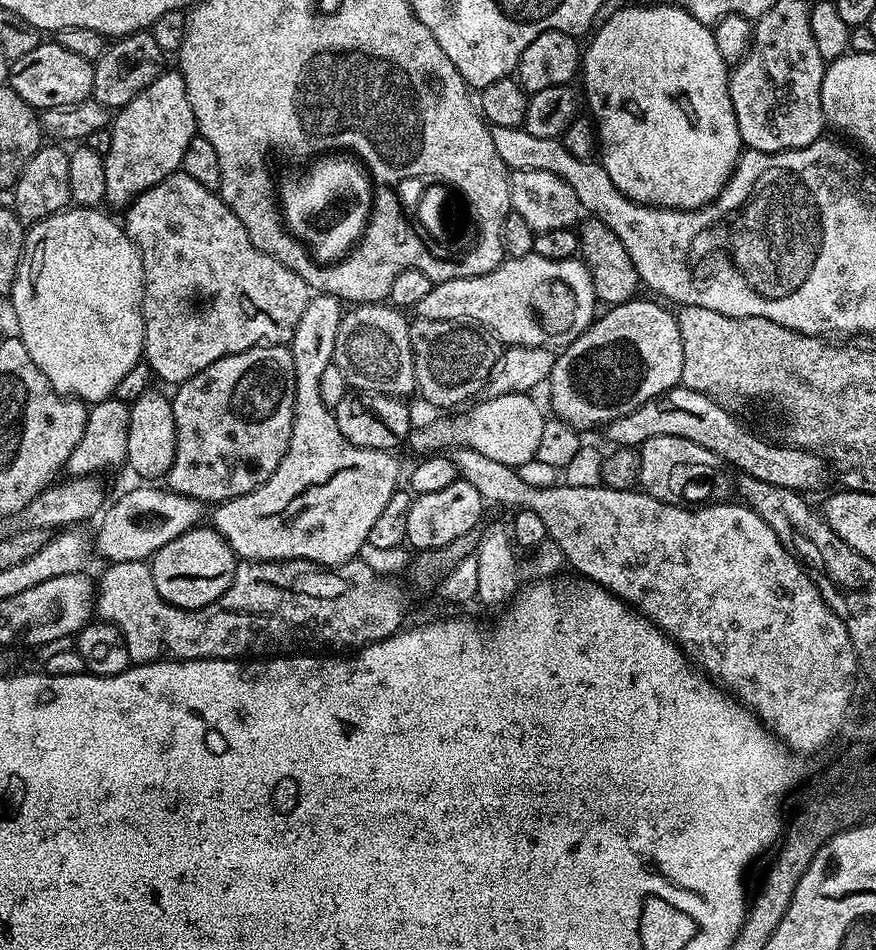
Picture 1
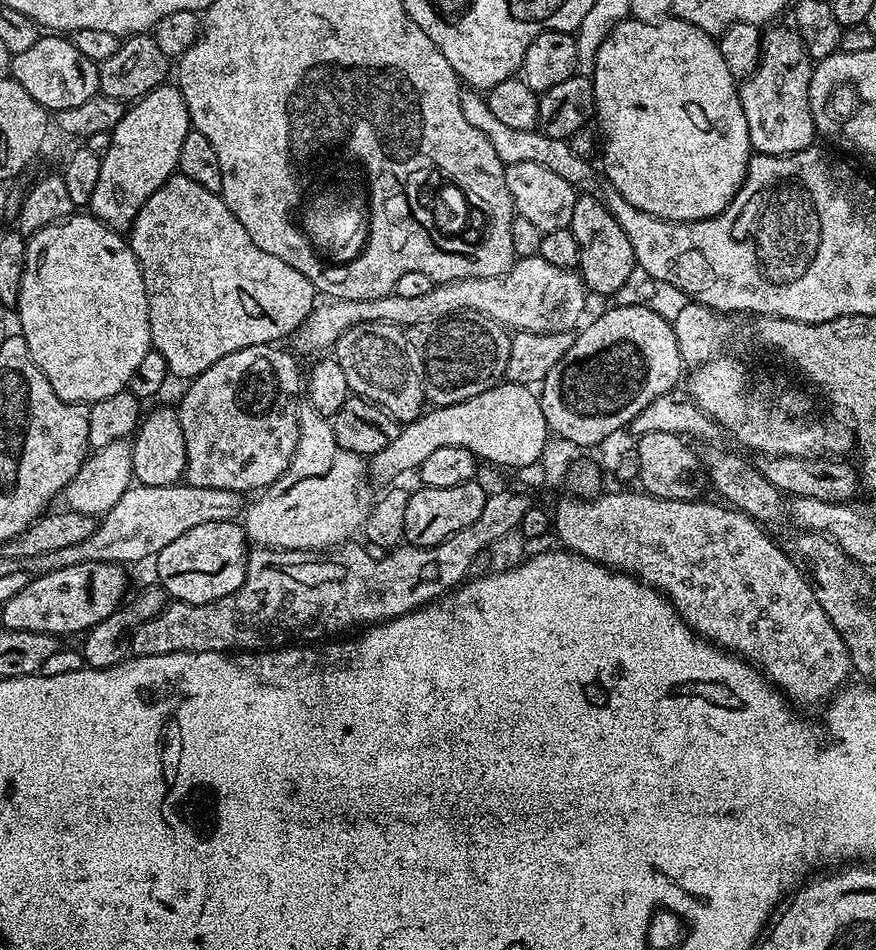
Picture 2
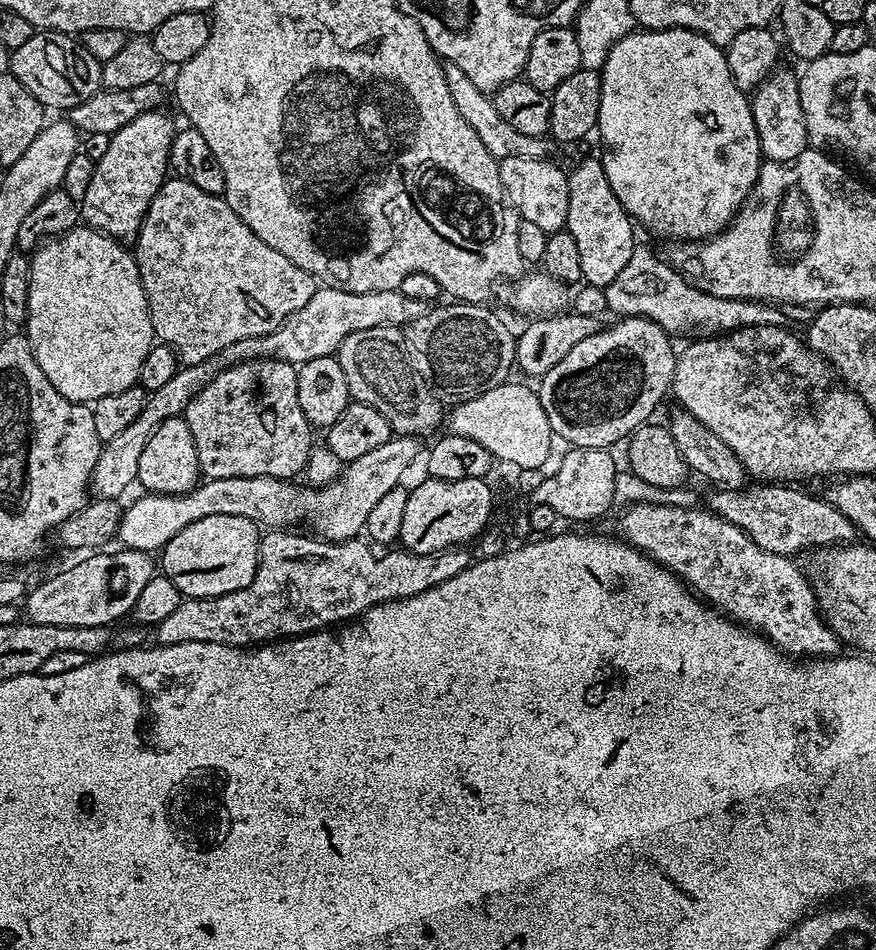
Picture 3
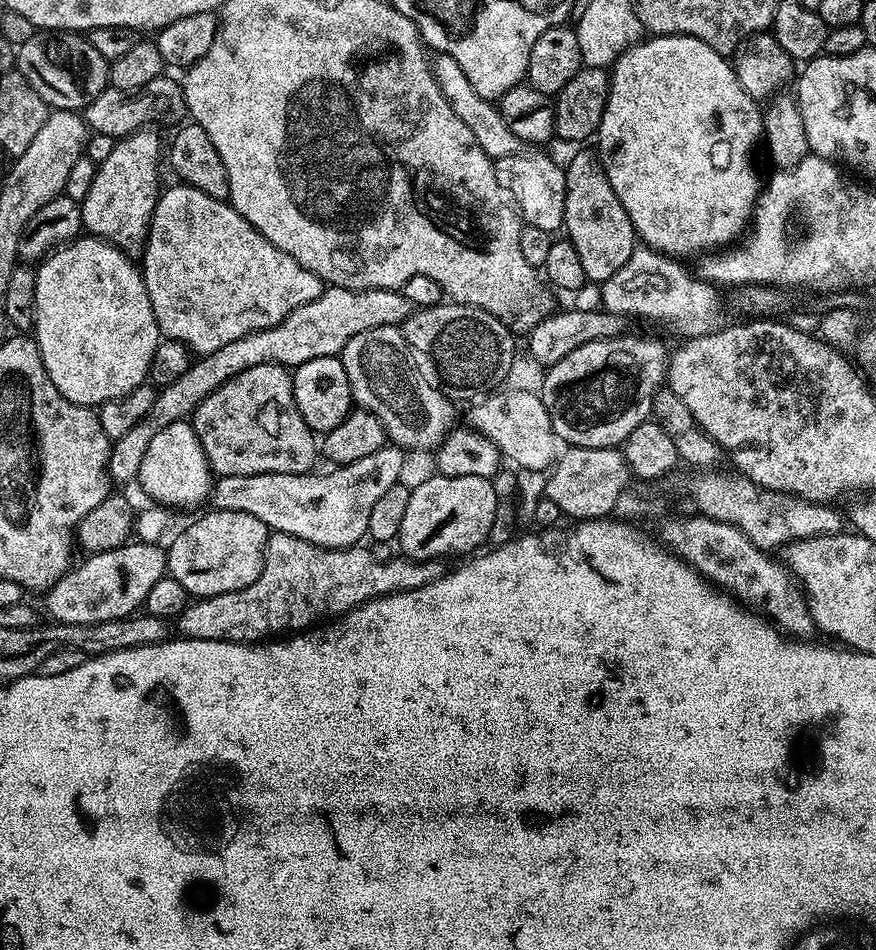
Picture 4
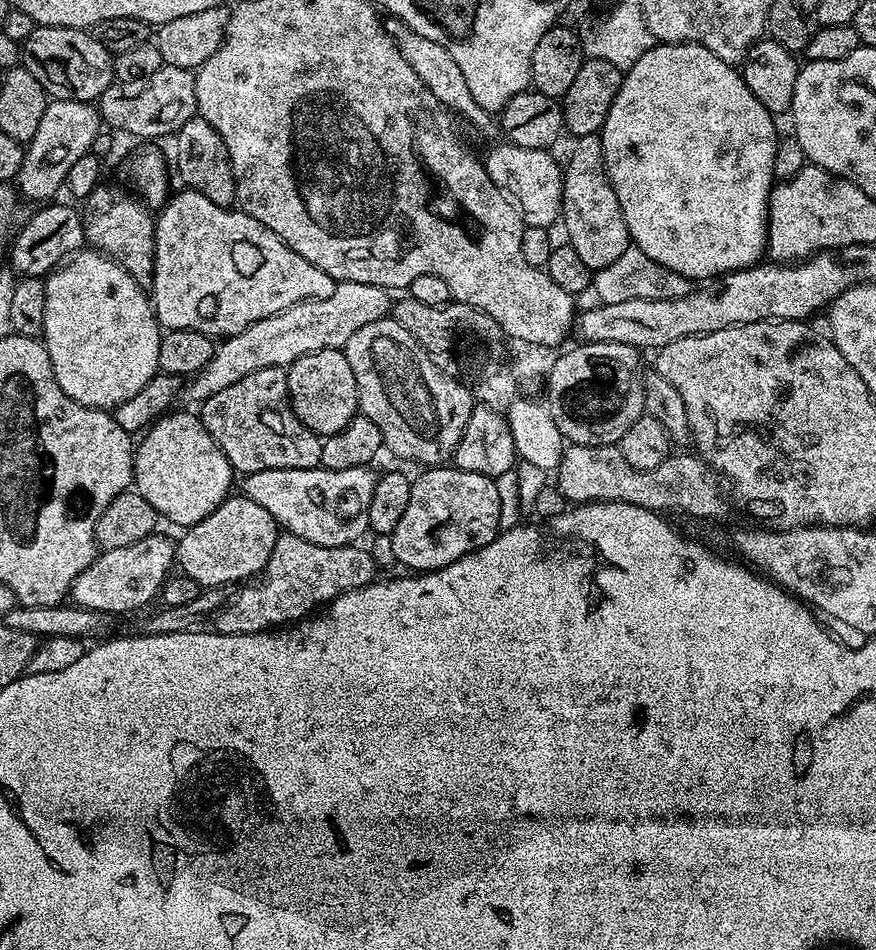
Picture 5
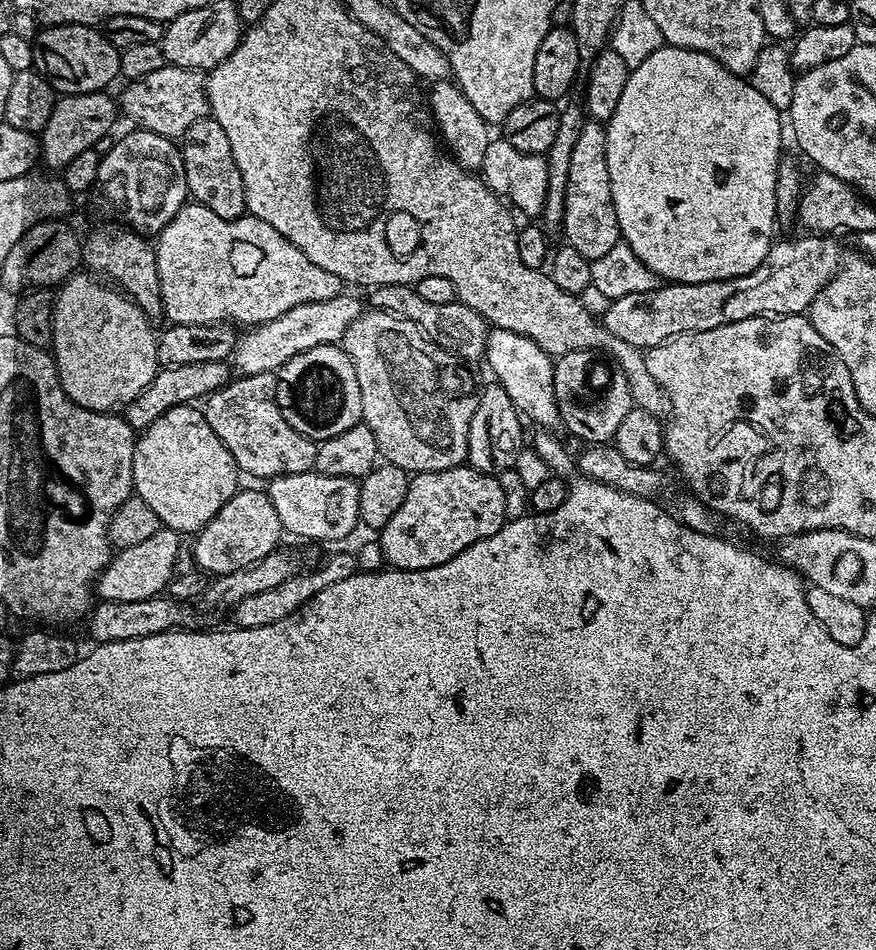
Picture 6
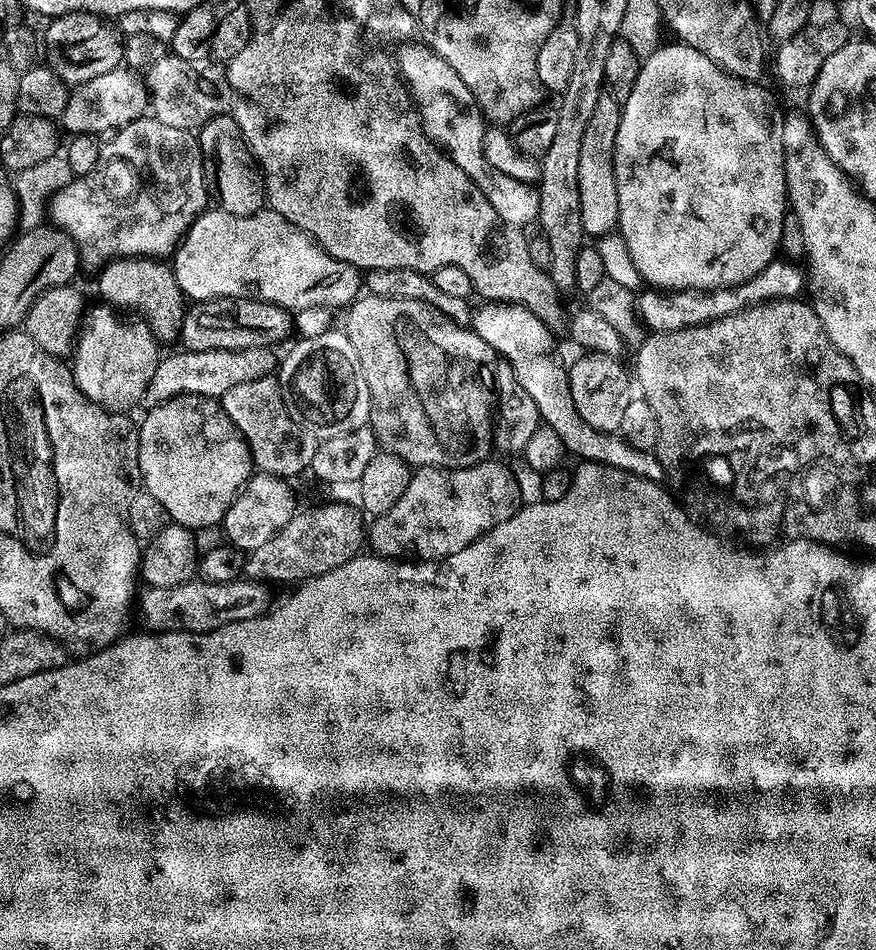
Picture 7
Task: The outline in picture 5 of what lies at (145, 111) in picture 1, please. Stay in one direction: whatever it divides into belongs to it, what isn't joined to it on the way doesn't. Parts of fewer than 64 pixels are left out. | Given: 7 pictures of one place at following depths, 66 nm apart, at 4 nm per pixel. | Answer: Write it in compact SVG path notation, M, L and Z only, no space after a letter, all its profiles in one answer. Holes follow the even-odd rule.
M101 182L82 204L84 238L95 251L116 260L144 286L151 281L154 270L156 222L148 205L132 196L124 196L122 189Z

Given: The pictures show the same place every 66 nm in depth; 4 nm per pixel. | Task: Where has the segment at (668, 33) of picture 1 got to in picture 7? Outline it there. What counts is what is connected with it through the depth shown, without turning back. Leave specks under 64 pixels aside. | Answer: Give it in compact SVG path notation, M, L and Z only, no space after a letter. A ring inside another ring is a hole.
M679 42L661 43L649 57L642 60L640 73L634 82L634 90L630 90L630 98L626 98L622 102L620 110L620 121L618 122L618 142L614 142L614 174L618 182L618 234L622 237L626 246L629 247L630 257L633 258L634 266L637 267L641 281L645 285L651 286L653 289L675 290L675 289L696 289L698 291L706 291L714 288L726 288L738 286L740 283L746 282L750 278L754 278L764 267L772 260L777 259L780 248L780 239L784 236L784 215L787 217L790 212L788 203L788 187L786 186L786 178L784 177L784 147L782 146L782 130L784 129L785 109L780 109L780 104L776 101L776 96L768 88L763 88L763 83L743 80L737 76L731 76L725 68L719 68L714 61L706 58L706 54L702 54L698 50L694 50L689 44L681 44Z

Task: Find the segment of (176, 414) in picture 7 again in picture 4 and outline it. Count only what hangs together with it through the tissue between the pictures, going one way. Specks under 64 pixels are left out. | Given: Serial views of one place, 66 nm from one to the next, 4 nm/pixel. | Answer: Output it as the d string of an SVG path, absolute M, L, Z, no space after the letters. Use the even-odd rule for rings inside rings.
M187 419L174 422L154 438L150 438L150 446L146 446L146 455L142 457L142 466L138 477L138 485L149 496L149 501L160 506L173 504L176 508L192 508L204 499L209 499L214 488L214 473L209 467L202 442Z

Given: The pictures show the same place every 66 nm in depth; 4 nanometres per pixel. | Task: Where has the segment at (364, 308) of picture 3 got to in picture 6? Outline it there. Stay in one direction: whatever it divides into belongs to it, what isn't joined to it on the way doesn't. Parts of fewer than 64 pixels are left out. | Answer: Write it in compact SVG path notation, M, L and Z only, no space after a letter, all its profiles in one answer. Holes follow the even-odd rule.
M341 294L330 298L326 302L306 302L294 306L290 310L286 310L286 314L282 314L273 320L267 320L264 324L255 325L244 336L244 341L236 348L236 364L240 367L238 370L240 376L253 376L254 374L262 374L263 372L276 372L286 362L290 362L290 358L294 358L298 354L302 354L306 350L310 350L314 346L322 346L323 344L335 344L343 341L346 330L362 315L362 307L360 308L360 300L356 296L347 296Z

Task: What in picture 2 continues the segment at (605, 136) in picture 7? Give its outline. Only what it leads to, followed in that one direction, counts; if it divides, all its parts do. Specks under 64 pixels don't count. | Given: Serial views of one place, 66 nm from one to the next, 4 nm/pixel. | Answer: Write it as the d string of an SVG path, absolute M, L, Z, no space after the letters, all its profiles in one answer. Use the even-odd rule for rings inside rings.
M584 194L576 197L574 218L570 227L574 239L578 241L580 255L578 275L584 281L585 289L609 298L615 297L616 291L623 286L631 272L638 266L634 258L634 246L630 246L626 230L618 226L614 214L610 214L610 210L599 195L584 196Z

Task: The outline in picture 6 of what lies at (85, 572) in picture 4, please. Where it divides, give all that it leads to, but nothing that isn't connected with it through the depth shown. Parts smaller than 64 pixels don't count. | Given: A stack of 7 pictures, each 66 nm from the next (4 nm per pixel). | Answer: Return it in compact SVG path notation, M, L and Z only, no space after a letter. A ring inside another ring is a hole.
M161 526L151 538L138 542L138 546L121 548L98 577L98 596L101 601L142 602L161 595L177 575L176 563L180 560L181 533Z

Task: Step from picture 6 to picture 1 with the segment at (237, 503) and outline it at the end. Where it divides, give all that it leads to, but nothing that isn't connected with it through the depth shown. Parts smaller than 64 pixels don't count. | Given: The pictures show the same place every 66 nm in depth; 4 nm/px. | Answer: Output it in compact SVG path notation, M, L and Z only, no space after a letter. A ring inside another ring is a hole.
M197 526L186 534L166 542L150 558L154 586L160 599L179 608L201 608L214 602L234 582L238 557L215 527Z

